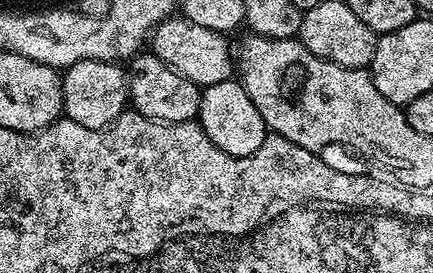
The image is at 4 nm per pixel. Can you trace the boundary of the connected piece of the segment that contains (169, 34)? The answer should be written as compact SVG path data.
M169 18L163 20L152 33L150 52L203 90L223 80L233 79L234 48L228 45L228 40L225 33L198 26L183 18Z

